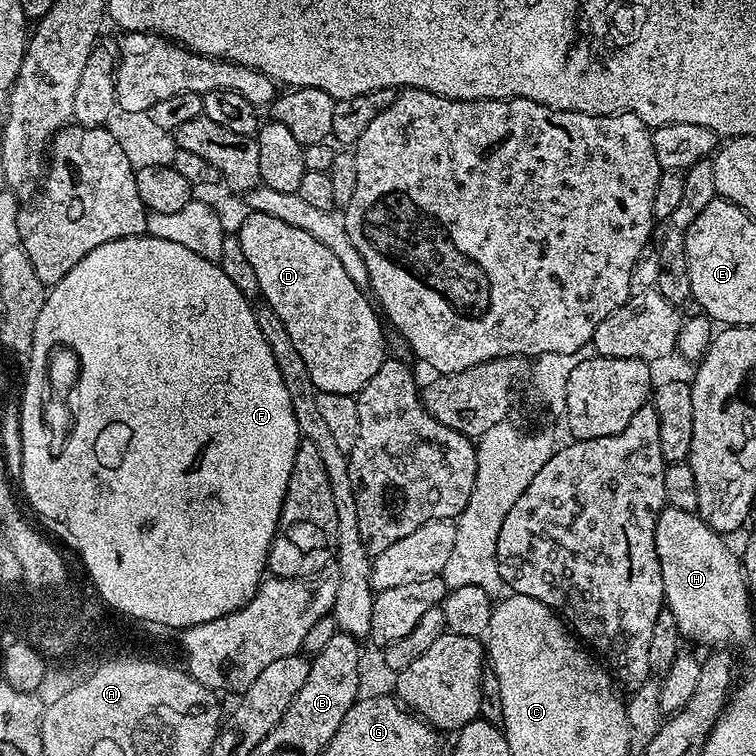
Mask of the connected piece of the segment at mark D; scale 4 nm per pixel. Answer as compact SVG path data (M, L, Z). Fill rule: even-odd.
M252 212L245 218L244 225L238 228L238 233L245 260L257 278L259 295L263 303L282 318L282 326L286 326L286 334L290 334L298 354L302 354L302 362L306 362L314 386L321 392L355 396L366 382L370 382L370 378L374 378L374 374L378 374L378 366L382 366L386 359L386 336L384 340L381 317L373 301L364 297L365 289L352 281L342 262L338 262L338 258L334 258L334 254L330 254L314 234L306 234L306 230L298 230L298 226L289 226L282 222L282 218Z

